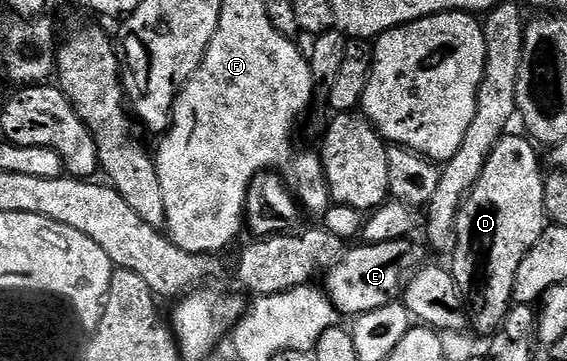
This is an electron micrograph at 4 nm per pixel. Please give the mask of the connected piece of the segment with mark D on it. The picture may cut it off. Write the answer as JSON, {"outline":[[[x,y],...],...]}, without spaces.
{"outline":[[[505,136],[497,143],[497,147],[493,147],[485,163],[485,171],[481,171],[481,179],[477,179],[475,186],[467,192],[455,224],[455,244],[450,254],[452,257],[449,268],[463,297],[470,328],[475,328],[479,333],[487,333],[486,335],[494,335],[510,312],[513,306],[513,279],[517,279],[517,267],[521,267],[521,259],[525,259],[533,243],[541,239],[549,224],[543,186],[545,172],[543,173],[543,165],[539,162],[540,150],[526,136],[523,137]]]}

